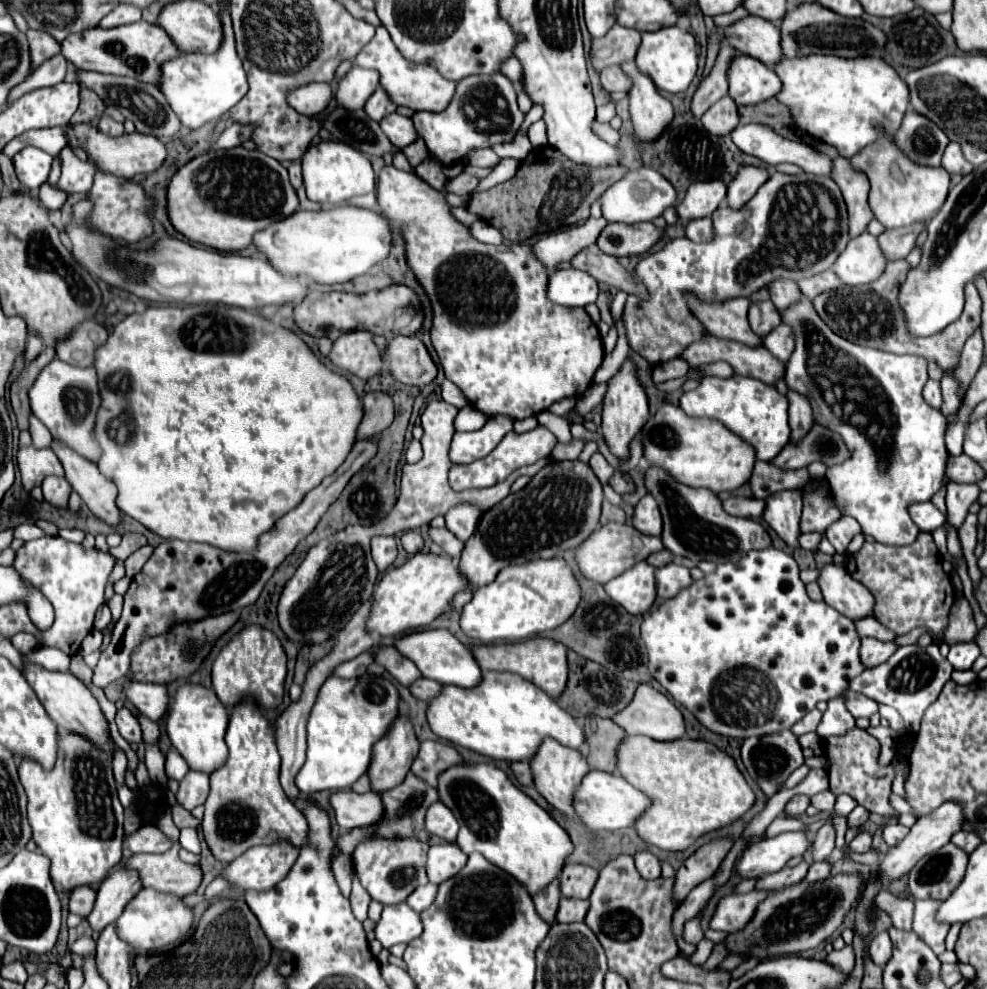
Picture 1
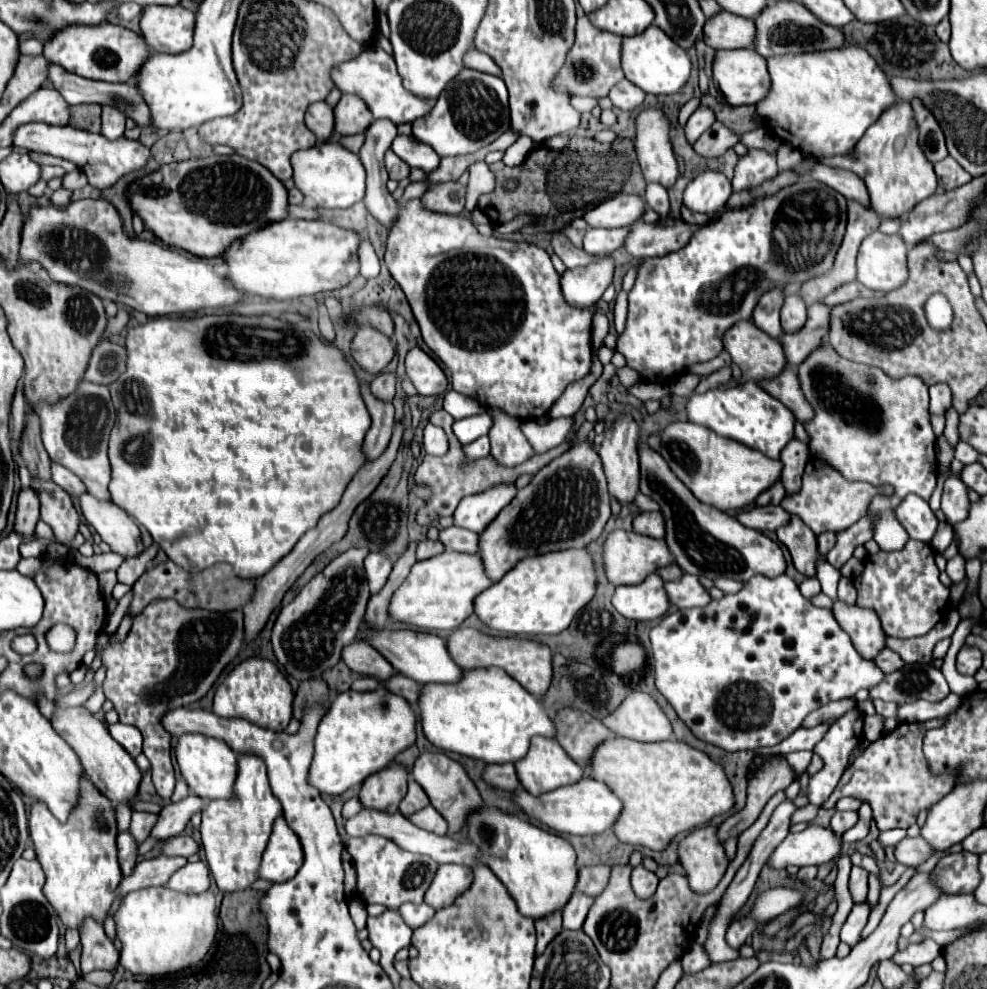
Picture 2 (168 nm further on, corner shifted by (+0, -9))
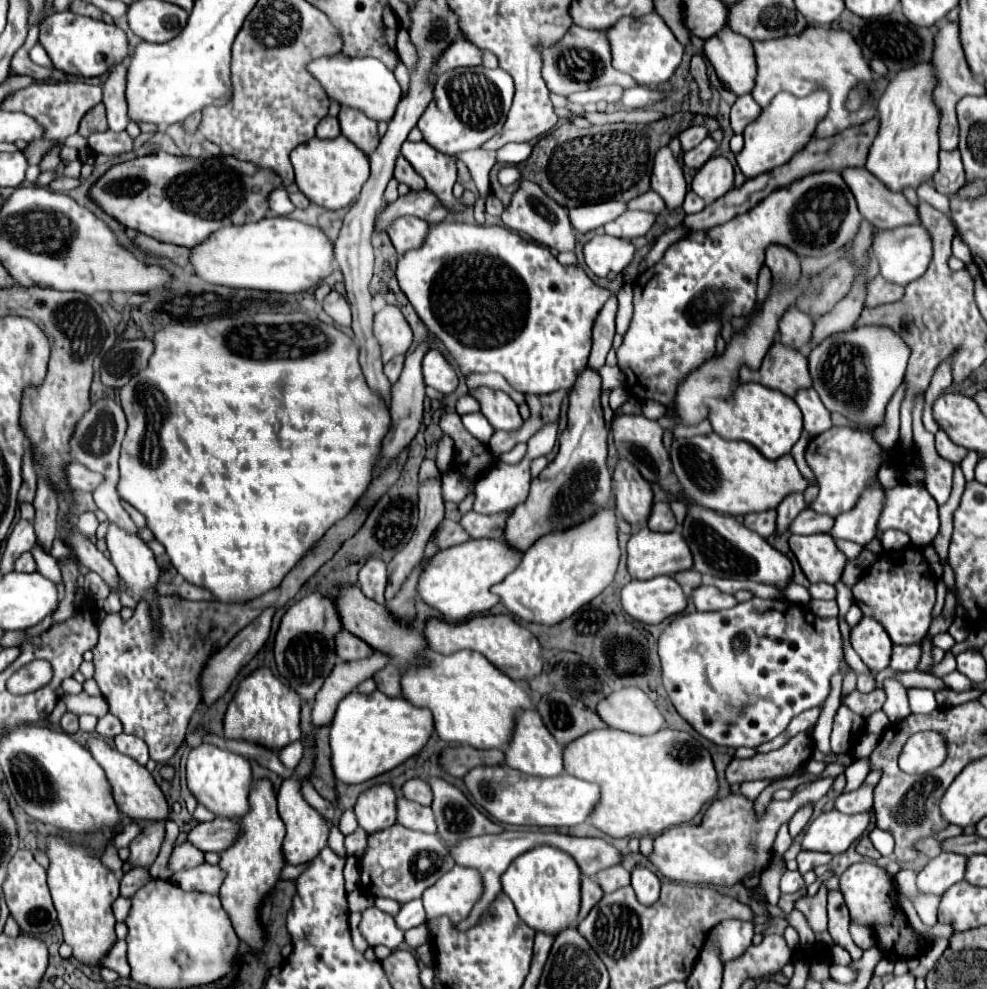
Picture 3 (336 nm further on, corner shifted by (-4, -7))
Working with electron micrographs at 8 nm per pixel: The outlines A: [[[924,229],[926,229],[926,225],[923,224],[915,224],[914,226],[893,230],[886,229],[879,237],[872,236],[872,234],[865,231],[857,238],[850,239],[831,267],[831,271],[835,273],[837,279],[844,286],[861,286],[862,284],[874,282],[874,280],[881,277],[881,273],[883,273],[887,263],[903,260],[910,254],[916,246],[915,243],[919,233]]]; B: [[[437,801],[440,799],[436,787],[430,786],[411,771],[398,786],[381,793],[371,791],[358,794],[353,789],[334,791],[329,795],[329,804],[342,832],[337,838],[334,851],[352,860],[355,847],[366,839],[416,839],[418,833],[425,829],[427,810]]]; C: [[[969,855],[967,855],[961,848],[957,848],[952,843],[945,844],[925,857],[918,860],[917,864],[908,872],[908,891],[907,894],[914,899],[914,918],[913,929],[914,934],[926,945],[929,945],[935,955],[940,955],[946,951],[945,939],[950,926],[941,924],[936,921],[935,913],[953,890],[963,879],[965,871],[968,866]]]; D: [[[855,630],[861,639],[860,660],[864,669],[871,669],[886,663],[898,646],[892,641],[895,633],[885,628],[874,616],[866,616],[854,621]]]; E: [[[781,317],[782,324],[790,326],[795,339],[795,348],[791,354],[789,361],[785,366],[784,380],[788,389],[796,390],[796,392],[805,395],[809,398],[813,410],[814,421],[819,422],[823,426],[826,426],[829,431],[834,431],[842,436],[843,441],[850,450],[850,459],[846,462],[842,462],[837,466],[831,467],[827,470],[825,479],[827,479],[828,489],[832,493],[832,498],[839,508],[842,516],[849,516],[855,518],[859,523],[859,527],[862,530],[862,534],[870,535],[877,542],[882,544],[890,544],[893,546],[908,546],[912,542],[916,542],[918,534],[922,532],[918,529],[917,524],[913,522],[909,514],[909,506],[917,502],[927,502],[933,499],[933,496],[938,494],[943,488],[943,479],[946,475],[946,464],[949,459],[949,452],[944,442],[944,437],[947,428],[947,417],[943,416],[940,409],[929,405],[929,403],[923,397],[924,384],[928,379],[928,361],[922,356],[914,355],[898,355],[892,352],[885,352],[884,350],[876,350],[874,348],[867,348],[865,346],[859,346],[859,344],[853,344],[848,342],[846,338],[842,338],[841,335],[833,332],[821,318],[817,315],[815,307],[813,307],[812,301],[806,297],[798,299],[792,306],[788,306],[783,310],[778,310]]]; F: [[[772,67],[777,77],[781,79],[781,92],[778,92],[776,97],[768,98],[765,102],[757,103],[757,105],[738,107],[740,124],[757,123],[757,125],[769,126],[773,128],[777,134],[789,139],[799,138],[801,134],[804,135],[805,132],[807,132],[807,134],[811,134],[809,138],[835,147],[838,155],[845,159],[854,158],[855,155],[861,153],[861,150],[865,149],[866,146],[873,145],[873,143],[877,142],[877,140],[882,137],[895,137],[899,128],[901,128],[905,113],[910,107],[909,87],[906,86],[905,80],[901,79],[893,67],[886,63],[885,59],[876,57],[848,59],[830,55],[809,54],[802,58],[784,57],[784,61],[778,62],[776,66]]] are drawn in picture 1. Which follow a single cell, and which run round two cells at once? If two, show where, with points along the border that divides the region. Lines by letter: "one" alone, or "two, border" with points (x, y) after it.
A: two, border (877, 237), (876, 241), (880, 252), (888, 262)
B: two, border (380, 793), (379, 796), (382, 803), (380, 817), (370, 825), (353, 827), (342, 833)
C: two, border (914, 899), (932, 898), (941, 901)
D: two, border (861, 639), (871, 636), (891, 641)
E: one
F: two, border (776, 97), (789, 109), (792, 120), (801, 133)

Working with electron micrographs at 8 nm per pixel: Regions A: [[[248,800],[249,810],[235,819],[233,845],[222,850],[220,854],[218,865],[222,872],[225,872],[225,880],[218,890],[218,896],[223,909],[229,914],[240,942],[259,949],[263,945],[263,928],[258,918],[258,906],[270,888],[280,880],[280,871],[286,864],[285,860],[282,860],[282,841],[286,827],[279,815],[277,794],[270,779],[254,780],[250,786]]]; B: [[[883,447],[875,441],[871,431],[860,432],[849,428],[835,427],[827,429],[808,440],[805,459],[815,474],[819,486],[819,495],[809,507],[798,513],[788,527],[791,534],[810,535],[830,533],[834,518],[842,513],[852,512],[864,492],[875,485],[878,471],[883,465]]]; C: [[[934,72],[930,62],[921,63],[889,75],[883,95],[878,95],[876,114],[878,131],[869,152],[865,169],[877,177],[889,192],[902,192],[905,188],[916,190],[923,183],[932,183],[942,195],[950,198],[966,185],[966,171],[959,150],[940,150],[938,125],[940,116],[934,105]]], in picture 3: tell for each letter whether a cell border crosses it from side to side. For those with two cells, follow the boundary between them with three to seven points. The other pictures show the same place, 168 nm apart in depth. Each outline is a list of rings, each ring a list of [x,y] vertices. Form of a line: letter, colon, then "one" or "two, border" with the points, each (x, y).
A: one
B: two, border (807, 508), (820, 513), (833, 518)
C: two, border (940, 150), (937, 155), (938, 169), (931, 182)

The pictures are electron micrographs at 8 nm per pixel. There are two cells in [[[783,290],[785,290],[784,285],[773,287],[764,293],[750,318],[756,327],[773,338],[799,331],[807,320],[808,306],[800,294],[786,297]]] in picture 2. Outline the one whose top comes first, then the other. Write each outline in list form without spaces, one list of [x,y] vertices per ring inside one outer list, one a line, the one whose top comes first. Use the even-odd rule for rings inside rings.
[[[784,285],[773,287],[772,290],[764,293],[759,298],[750,318],[750,321],[756,327],[759,327],[766,335],[773,338],[780,338],[782,336],[780,310],[786,299],[783,290],[785,290]]]
[[[800,294],[786,297],[780,310],[780,323],[782,334],[794,333],[805,326],[808,306],[800,297]]]

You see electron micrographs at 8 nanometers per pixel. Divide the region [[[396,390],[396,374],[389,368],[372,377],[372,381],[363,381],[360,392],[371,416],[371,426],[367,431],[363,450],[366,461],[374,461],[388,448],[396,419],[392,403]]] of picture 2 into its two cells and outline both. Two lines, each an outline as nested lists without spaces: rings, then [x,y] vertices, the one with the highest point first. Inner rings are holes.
[[[386,369],[372,377],[370,388],[376,399],[392,401],[396,394],[396,374],[393,369]]]
[[[364,380],[360,384],[360,392],[372,422],[364,440],[363,450],[366,461],[374,461],[388,448],[396,422],[394,406],[392,401],[376,399],[371,392],[369,381]]]

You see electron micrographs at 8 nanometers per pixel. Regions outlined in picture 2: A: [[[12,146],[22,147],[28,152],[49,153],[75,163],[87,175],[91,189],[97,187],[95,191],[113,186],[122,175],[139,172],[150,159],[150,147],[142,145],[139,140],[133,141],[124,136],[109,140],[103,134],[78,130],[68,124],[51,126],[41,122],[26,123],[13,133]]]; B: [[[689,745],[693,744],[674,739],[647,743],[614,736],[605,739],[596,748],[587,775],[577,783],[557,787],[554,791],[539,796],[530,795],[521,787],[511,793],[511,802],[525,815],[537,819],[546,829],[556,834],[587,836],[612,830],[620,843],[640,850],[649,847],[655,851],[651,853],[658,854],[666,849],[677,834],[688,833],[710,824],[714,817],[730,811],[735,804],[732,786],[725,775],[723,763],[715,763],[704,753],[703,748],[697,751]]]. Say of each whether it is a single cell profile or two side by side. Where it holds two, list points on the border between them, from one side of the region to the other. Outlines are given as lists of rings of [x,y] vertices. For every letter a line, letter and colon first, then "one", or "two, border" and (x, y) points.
A: one
B: two, border (586, 775), (604, 782), (622, 805), (619, 814), (612, 824), (612, 829)

